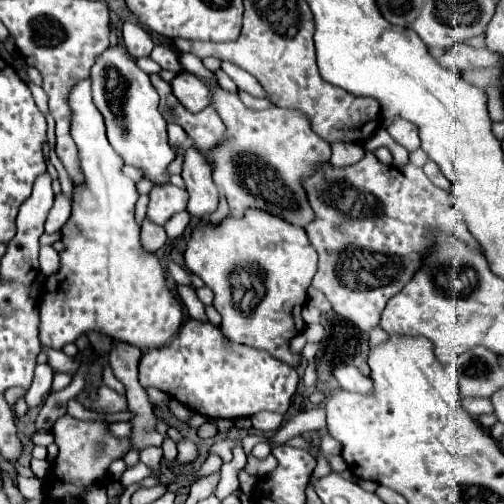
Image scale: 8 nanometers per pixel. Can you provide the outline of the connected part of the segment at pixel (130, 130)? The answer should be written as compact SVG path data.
M118 43L118 45L108 45L106 51L96 57L90 79L92 79L94 103L98 111L104 115L108 141L114 147L114 151L126 161L126 165L144 169L146 179L152 179L154 183L160 185L168 183L166 167L176 155L168 145L166 121L158 111L158 93L152 87L148 75Z

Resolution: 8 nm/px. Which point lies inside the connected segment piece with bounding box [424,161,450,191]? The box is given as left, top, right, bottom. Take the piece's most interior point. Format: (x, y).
(431, 169)

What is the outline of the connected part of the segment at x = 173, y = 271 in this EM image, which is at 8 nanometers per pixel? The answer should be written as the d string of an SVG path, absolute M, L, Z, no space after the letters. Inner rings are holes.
M172 261L167 262L167 269L177 284L192 286L190 274L186 269Z

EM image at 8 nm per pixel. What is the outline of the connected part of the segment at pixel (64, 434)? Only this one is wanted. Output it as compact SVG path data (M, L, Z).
M64 415L56 421L54 429L52 429L54 437L56 437L56 445L60 449L58 459L52 467L52 473L46 477L44 485L46 485L46 493L48 497L58 503L68 503L70 499L82 499L84 491L90 485L98 485L100 479L104 477L104 473L108 473L108 465L114 459L120 459L126 455L126 451L130 449L130 441L128 439L116 439L106 431L106 423L100 421L78 421L70 415Z

